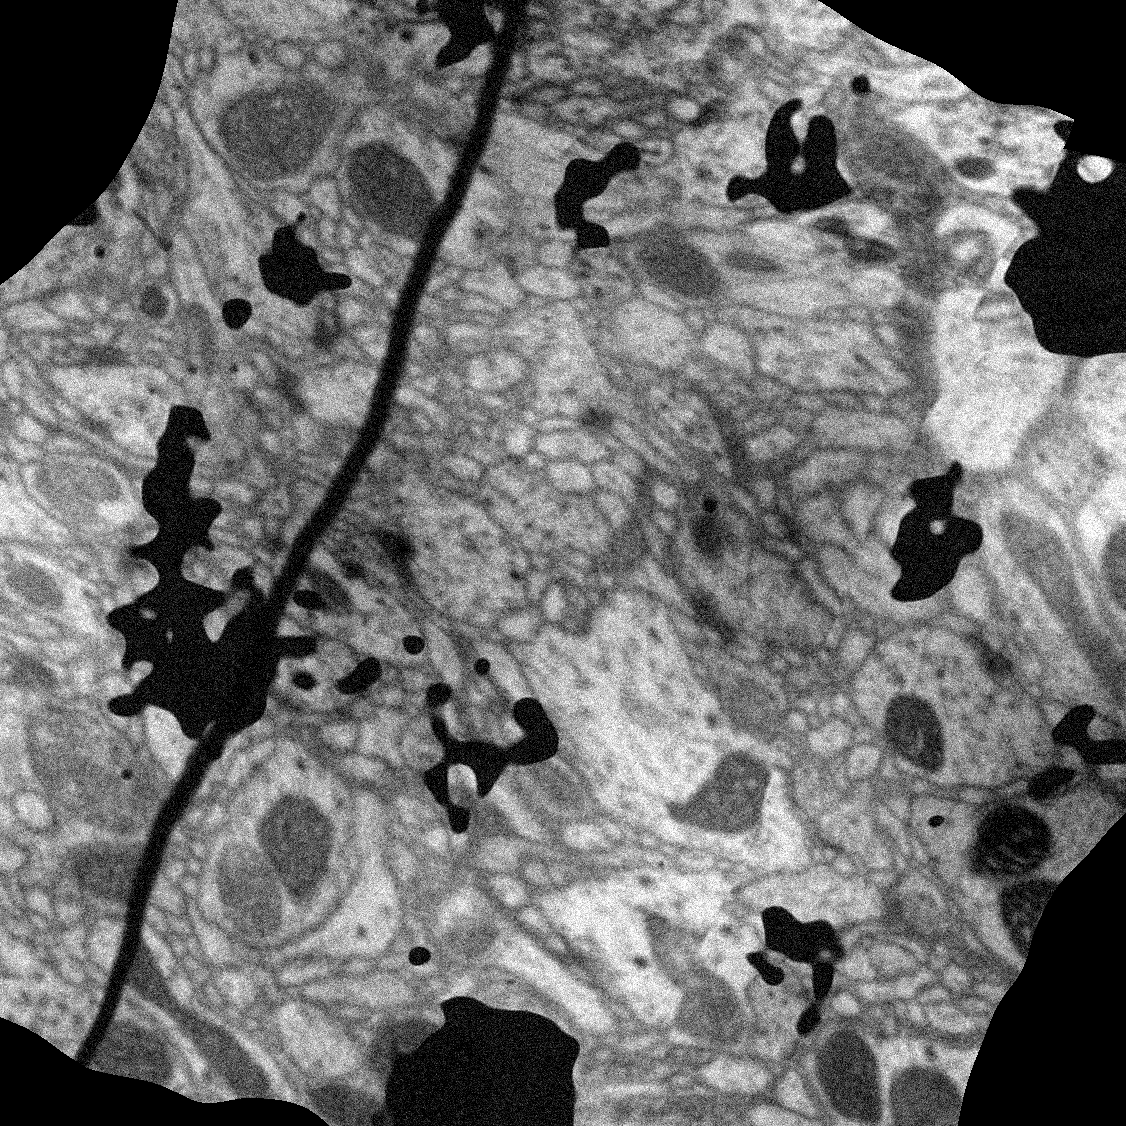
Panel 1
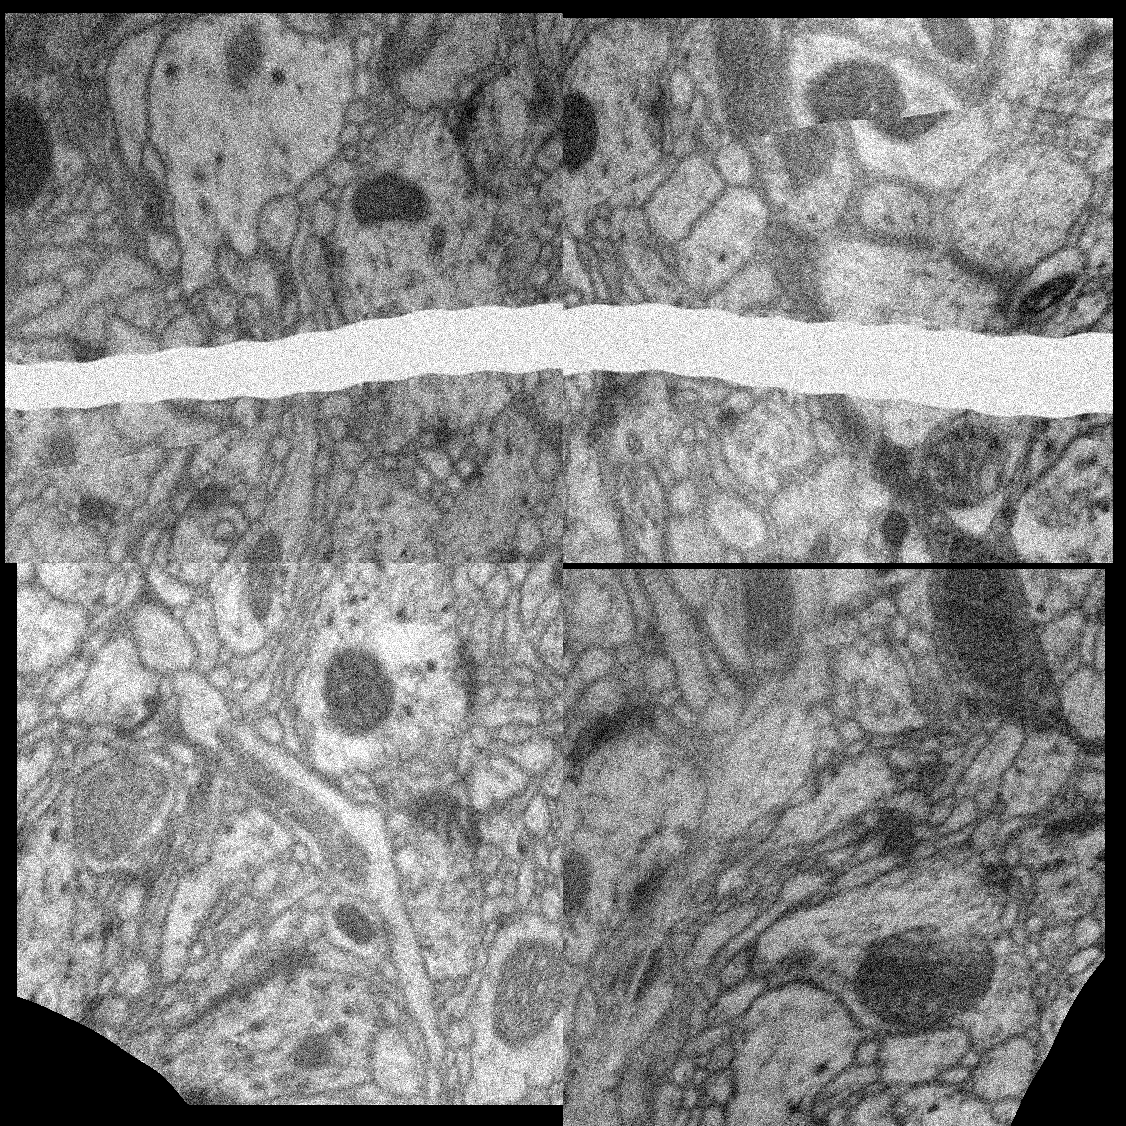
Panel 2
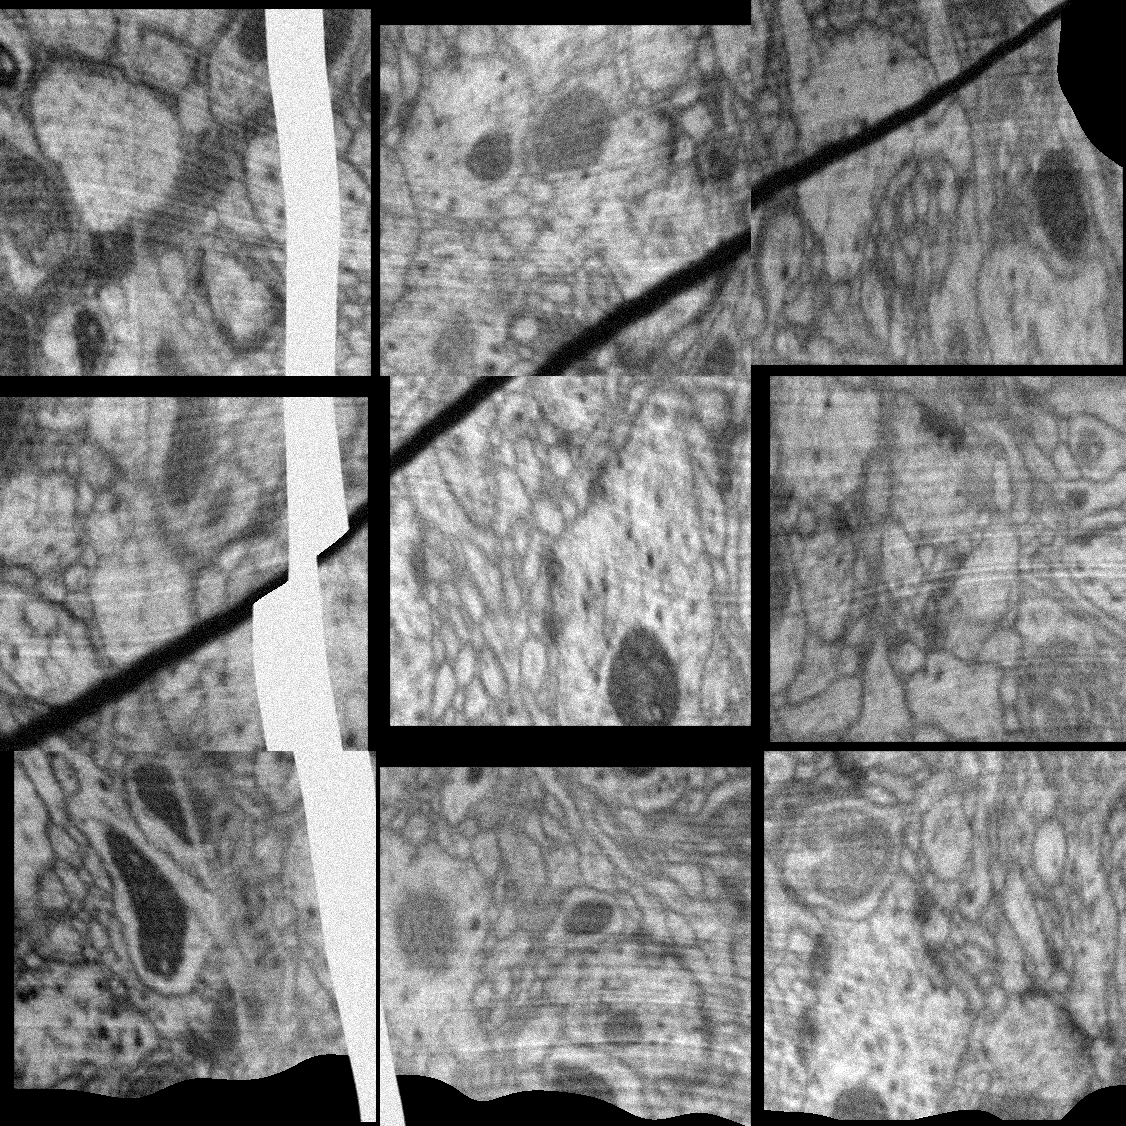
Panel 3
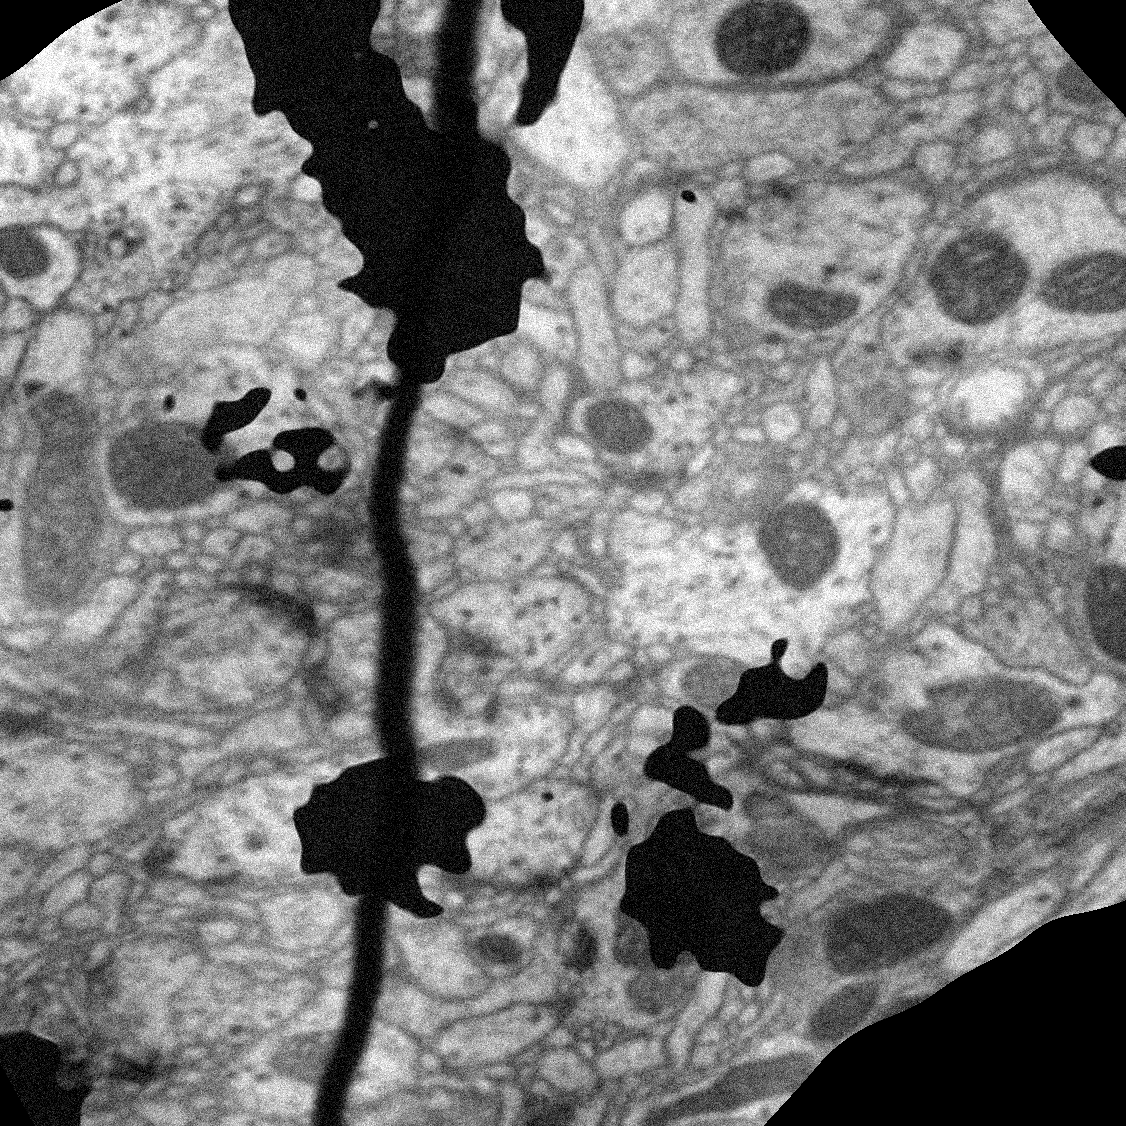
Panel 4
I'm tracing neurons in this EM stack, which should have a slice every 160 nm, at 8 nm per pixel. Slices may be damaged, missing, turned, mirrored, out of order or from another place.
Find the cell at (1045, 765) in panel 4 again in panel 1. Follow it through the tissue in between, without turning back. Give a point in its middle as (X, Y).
(748, 1076)

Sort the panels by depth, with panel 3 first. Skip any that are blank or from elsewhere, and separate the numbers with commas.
3, 2, 1, 4

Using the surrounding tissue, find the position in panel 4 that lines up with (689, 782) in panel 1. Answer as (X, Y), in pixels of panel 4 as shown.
(765, 585)

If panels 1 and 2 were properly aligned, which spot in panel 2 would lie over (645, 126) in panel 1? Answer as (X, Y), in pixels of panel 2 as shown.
(846, 767)

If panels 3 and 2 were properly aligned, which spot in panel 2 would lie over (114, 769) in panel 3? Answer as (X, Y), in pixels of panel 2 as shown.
(706, 940)

